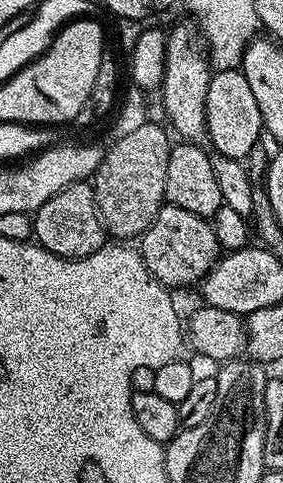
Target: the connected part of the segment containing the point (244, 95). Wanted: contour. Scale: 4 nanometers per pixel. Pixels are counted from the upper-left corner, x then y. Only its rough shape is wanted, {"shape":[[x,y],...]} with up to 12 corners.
{"shape":[[221,68],[205,96],[207,140],[246,161],[264,135],[242,70]]}

